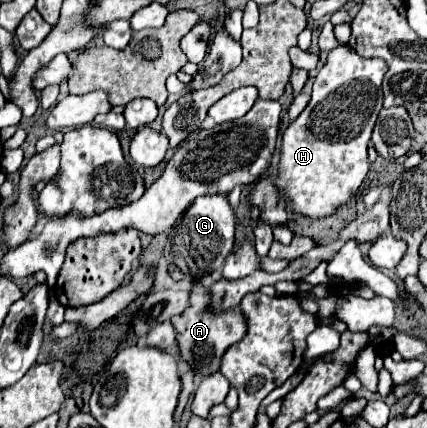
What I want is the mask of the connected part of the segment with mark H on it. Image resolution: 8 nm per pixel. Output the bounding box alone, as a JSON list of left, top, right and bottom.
[276,45,388,219]

